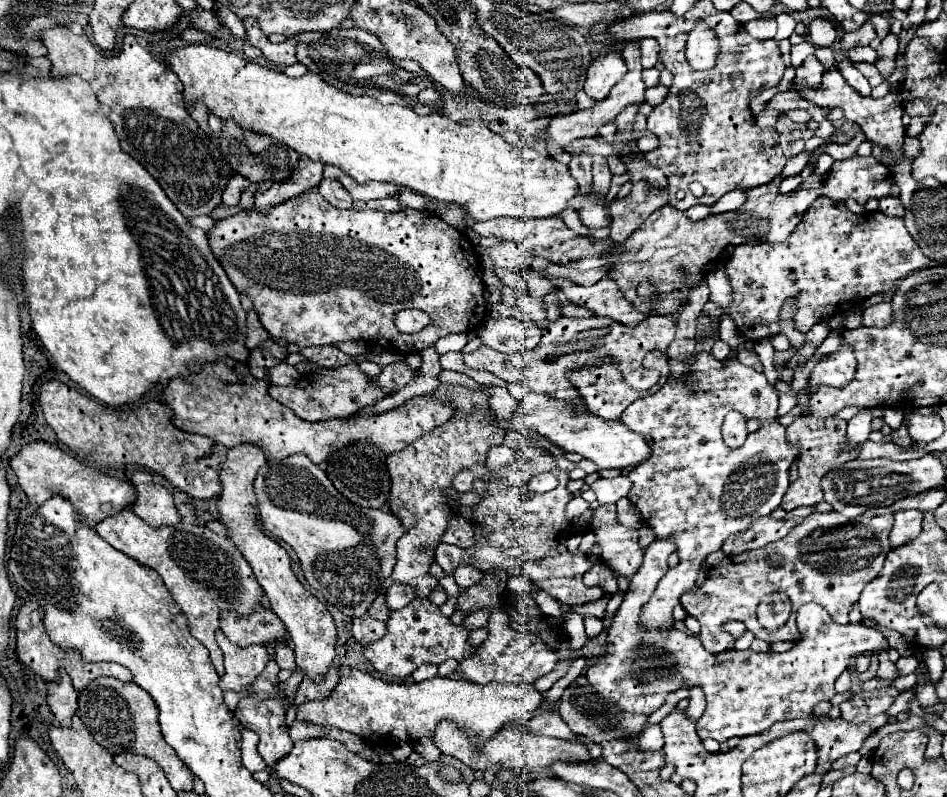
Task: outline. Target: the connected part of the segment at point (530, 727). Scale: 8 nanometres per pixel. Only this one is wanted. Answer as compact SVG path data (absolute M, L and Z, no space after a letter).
M541 712L535 714L531 720L527 720L523 724L525 732L533 732L533 734L543 734L543 736L553 736L553 738L563 738L563 740L573 740L573 742L587 742L589 738L585 736L577 736L573 734L567 724L561 720L559 714L553 712Z

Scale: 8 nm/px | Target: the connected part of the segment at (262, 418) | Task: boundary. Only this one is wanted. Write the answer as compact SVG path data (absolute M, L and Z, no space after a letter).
M221 358L215 364L207 364L203 368L201 374L195 374L195 378L181 380L175 378L167 384L165 388L165 398L167 404L173 410L173 426L189 432L189 434L199 434L199 436L207 436L227 448L239 446L239 444L255 444L259 448L263 448L267 460L283 460L295 454L305 454L311 462L321 464L325 462L335 450L345 448L351 442L367 442L367 444L375 444L379 446L379 452L383 454L395 454L403 448L407 448L411 442L415 442L423 432L429 432L441 424L445 424L447 420L455 418L455 406L451 406L449 402L441 402L437 400L437 396L413 396L411 400L407 400L405 404L401 404L399 408L387 410L383 414L373 414L373 416L355 416L355 418L331 418L325 422L305 422L299 420L289 408L285 408L283 404L279 404L277 400L273 400L267 394L267 382L265 380L257 380L251 376L247 364L231 360L231 358Z

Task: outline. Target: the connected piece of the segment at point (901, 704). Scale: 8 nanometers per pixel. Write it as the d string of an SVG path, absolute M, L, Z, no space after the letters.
M915 688L913 690L909 690L909 692L903 692L903 694L899 694L897 698L895 698L895 702L889 706L889 710L887 710L887 714L889 716L897 716L899 712L905 712L905 710L909 710L909 702L915 698Z

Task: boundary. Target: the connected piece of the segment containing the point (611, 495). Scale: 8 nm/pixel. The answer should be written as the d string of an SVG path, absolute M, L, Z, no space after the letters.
M625 474L617 476L613 480L599 478L597 482L591 484L591 490L597 494L599 504L615 504L617 500L621 500L629 494L629 488L631 488L631 480Z

